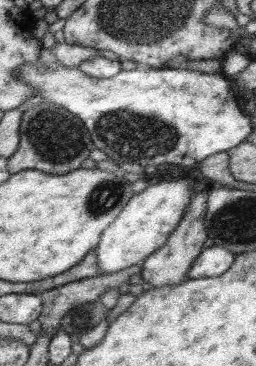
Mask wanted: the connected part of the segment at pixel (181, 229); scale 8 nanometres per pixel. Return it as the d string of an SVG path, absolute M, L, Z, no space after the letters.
M207 189L194 193L192 200L190 200L190 205L186 206L186 212L182 214L182 220L178 222L178 226L169 235L166 243L140 263L144 269L141 272L141 277L144 279L145 284L162 287L180 284L180 282L188 279L188 272L196 258L202 253L204 241L208 239L206 224L204 224L207 203Z

